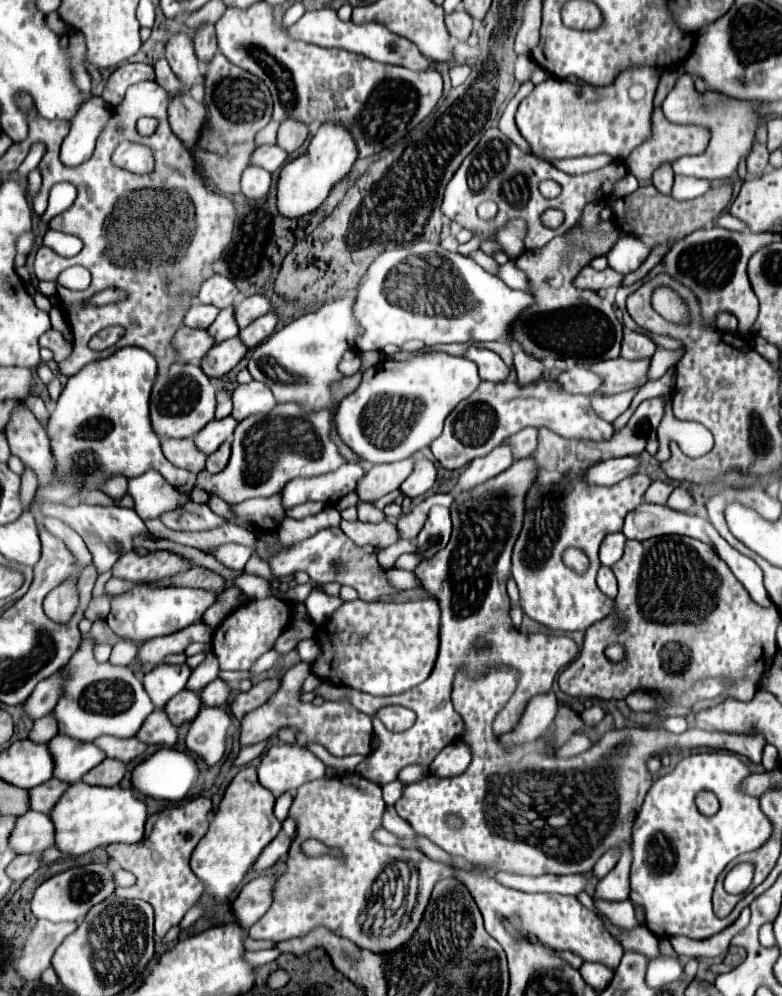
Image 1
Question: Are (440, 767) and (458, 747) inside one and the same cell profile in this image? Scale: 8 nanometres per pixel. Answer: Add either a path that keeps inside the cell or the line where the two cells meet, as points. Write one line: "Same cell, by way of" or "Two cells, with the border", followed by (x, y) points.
Same cell, by way of (451, 760)

